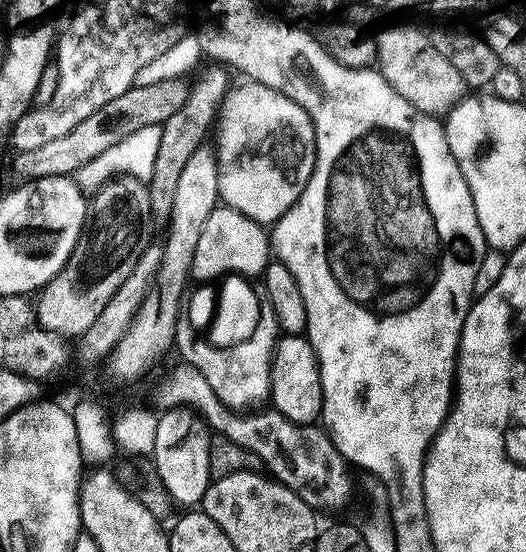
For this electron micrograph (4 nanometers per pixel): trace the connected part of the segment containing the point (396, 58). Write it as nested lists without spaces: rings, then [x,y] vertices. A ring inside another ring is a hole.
[[[385,29],[381,34],[376,34],[375,40],[379,72],[420,113],[447,115],[466,96],[467,86],[459,71],[455,71],[455,67],[451,67],[451,63],[447,63],[447,59],[443,59],[435,47],[431,47],[424,32],[421,34],[413,29]]]

